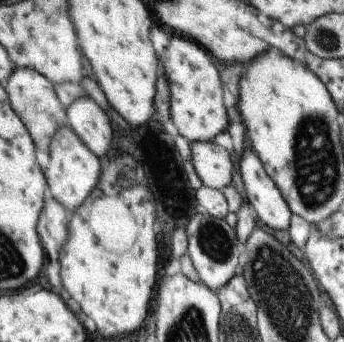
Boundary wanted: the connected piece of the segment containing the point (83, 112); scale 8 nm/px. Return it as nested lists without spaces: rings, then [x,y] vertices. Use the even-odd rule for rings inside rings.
[[[90,96],[79,98],[67,109],[68,123],[85,145],[100,159],[107,159],[105,155],[109,153],[113,143],[113,129],[105,110]]]

